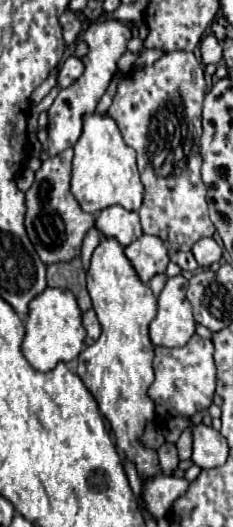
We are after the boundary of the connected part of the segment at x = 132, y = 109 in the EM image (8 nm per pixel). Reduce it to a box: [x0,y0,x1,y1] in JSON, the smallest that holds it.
[108,51,216,255]

